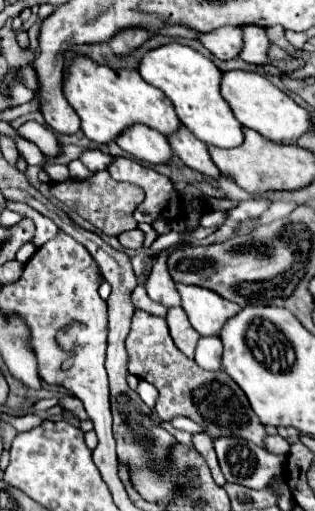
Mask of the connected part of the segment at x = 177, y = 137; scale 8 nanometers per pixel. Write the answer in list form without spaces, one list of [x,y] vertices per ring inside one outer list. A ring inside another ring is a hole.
[[[181,126],[181,130],[177,130],[175,134],[167,136],[173,152],[193,170],[213,178],[213,180],[219,180],[221,172],[217,170],[217,166],[213,164],[209,152],[207,152],[207,146],[197,142],[197,138],[193,138],[193,134],[189,134],[189,130],[185,130],[185,126]]]

